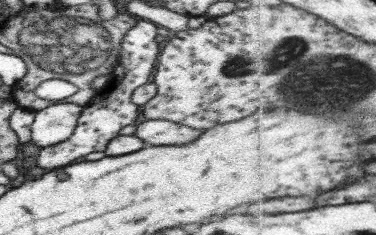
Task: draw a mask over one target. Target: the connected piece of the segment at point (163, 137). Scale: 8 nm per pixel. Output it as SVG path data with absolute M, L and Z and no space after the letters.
M145 120L135 126L132 133L146 146L171 146L171 144L187 144L195 140L201 130L185 128L168 120Z

